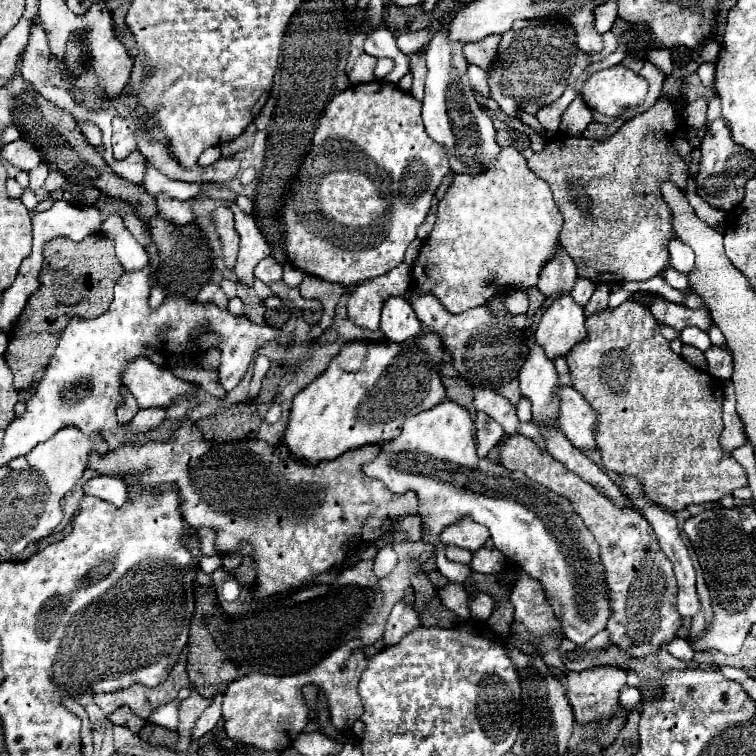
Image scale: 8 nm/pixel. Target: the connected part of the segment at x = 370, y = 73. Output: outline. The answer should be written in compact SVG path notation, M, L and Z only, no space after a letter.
M362 54L362 56L356 60L356 64L354 64L352 72L350 72L350 82L352 82L352 84L360 84L360 82L370 82L370 80L374 80L376 60L378 60L378 58L374 58L374 56Z

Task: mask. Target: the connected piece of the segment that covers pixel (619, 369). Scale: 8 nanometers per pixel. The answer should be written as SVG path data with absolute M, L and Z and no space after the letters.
M626 300L618 308L604 308L598 310L596 314L590 314L586 318L586 330L588 336L584 340L580 340L568 354L568 368L570 368L570 380L572 380L572 388L578 390L584 400L596 410L598 422L596 422L596 444L602 456L602 464L606 468L606 472L616 472L616 474L626 474L626 476L634 476L638 478L638 482L642 484L642 490L646 492L648 498L652 498L656 504L660 504L664 510L670 512L678 512L690 504L702 504L702 502L716 502L720 500L724 494L732 494L732 490L746 486L746 472L744 468L740 468L740 464L732 458L732 456L724 456L722 448L720 448L720 434L722 434L722 396L724 390L722 388L714 388L714 380L702 372L696 370L692 364L688 364L680 354L676 354L670 348L670 342L658 332L658 322L652 316L652 312L644 305L633 300Z

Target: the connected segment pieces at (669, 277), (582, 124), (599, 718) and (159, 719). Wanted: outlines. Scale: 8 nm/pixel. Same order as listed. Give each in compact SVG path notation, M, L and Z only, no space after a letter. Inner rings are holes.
M672 266L666 268L662 276L664 276L664 280L666 280L672 288L676 288L676 290L684 290L684 288L688 288L688 278L686 278L682 272L674 270Z
M576 98L562 114L560 132L564 134L580 134L592 122L592 110L584 104L582 98Z
M592 666L582 672L566 674L566 696L574 708L576 722L580 726L608 726L608 722L620 712L618 696L620 688L626 686L626 672L614 666ZM618 710L618 712L616 712Z
M177 695L172 702L162 704L156 710L152 710L148 720L158 724L158 726L164 726L168 730L176 730L176 726L178 726L178 704L180 704L180 696Z

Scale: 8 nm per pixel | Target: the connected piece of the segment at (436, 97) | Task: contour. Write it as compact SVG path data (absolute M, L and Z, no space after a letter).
M436 34L426 50L426 92L422 100L422 120L428 136L432 136L448 156L448 164L452 172L458 174L482 174L490 162L494 162L500 154L500 146L496 142L496 130L492 120L480 108L470 88L466 68L468 62L462 56L464 44L452 44L444 34Z

